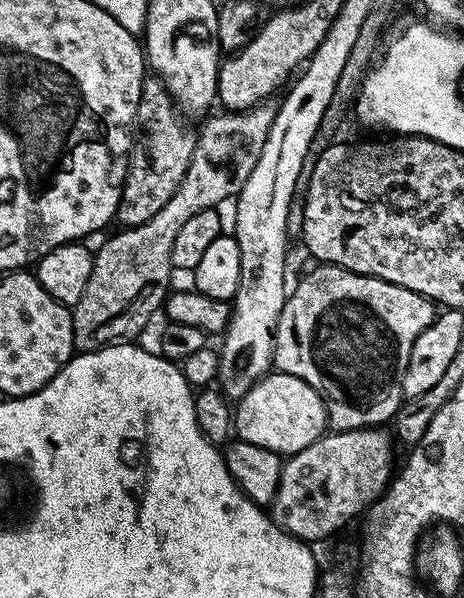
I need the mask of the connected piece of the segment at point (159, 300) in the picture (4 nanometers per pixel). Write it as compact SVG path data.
M262 101L258 106L251 107L248 111L224 111L220 115L213 114L211 117L203 120L204 128L199 128L196 137L196 148L194 149L194 157L190 161L190 165L186 169L186 177L182 177L182 185L178 185L178 189L174 193L174 197L170 197L170 201L166 201L166 205L159 213L154 213L154 217L150 217L150 221L146 221L137 227L125 227L117 230L117 235L112 235L100 248L95 248L92 256L92 272L90 273L90 281L86 281L86 289L82 289L82 297L76 303L75 307L71 308L72 324L74 325L74 345L76 351L83 353L86 351L97 351L103 347L112 347L115 343L127 343L135 340L136 334L147 325L152 319L152 314L159 312L163 308L164 300L170 294L170 286L168 282L174 276L174 268L170 261L170 249L174 249L174 240L178 238L178 233L182 229L182 225L186 225L186 221L190 221L190 217L194 217L194 213L202 213L202 209L210 209L211 207L219 208L220 203L231 200L233 197L240 194L242 185L246 185L246 177L250 177L250 173L254 169L254 165L258 165L258 157L262 157L262 145L266 145L266 133L270 133L270 125L274 125L274 117L276 116L277 104L272 101Z

